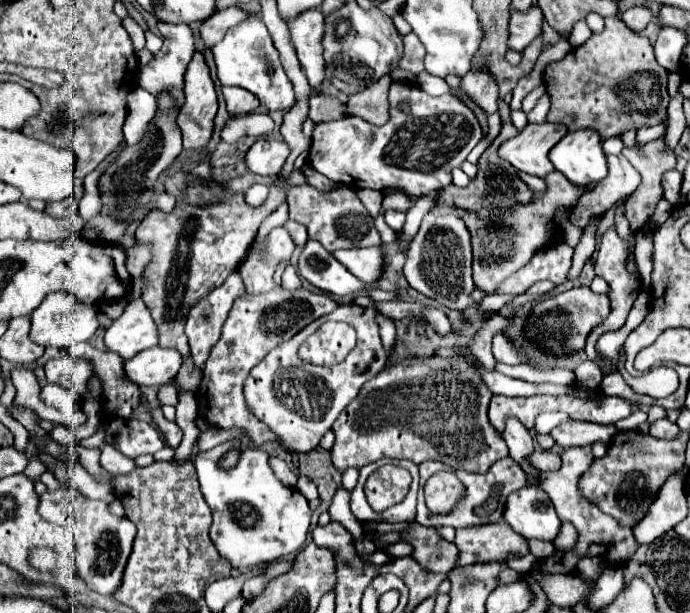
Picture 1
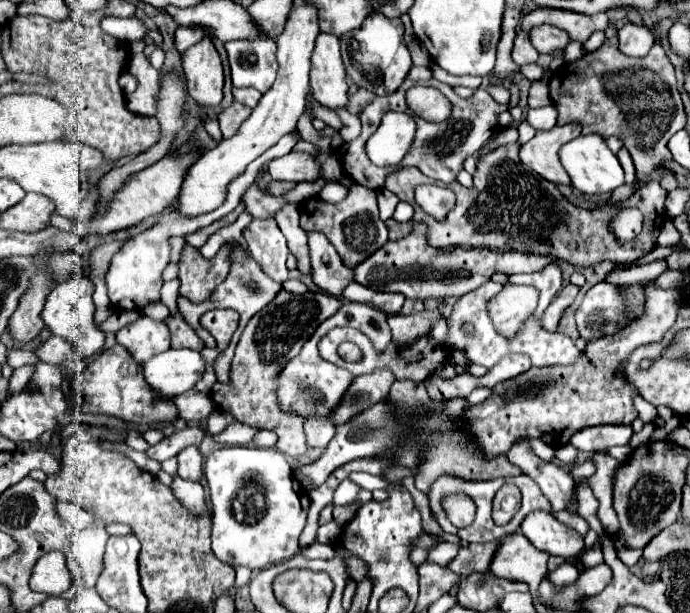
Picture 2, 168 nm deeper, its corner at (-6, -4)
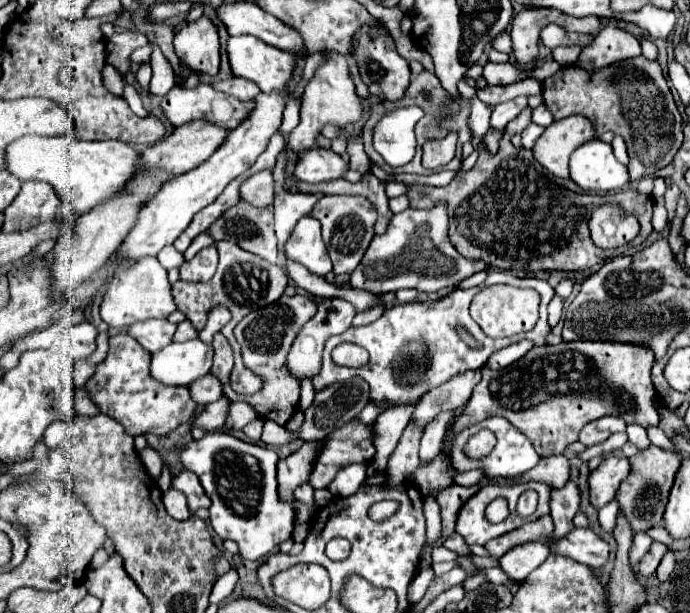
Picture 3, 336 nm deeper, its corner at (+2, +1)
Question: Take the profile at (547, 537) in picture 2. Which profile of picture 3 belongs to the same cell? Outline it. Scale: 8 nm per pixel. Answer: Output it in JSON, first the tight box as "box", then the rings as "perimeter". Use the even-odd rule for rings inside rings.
{"box":[545,528,609,570],"perimeter":[[[575,528],[569,532],[569,536],[561,540],[545,540],[551,548],[551,552],[569,556],[593,570],[599,570],[609,560],[609,544],[599,538],[591,528]]]}

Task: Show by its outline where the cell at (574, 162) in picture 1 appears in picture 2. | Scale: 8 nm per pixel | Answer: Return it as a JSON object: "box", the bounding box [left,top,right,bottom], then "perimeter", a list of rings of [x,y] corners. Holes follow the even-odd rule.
{"box":[559,133,623,195],"perimeter":[[[597,133],[581,135],[581,137],[569,141],[567,145],[561,147],[559,157],[561,157],[561,165],[565,167],[565,171],[571,177],[571,185],[575,189],[579,189],[581,193],[603,195],[603,193],[611,193],[613,189],[623,185],[623,169],[617,161],[617,157],[605,145],[605,139]]]}

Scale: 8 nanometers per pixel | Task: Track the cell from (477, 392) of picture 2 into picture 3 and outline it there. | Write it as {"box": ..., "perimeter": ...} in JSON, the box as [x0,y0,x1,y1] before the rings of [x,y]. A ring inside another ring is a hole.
{"box":[419,412,451,464],"perimeter":[[[441,412],[439,418],[433,424],[427,426],[427,430],[425,430],[425,434],[419,442],[419,460],[421,460],[421,464],[431,462],[439,454],[439,450],[443,446],[445,426],[447,426],[449,418],[451,418],[451,412]]]}

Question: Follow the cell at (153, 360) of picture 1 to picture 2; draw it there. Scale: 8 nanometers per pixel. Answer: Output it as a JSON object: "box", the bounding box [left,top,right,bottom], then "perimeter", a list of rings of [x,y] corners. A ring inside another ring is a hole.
{"box":[143,349,203,397],"perimeter":[[[167,349],[143,363],[145,381],[171,397],[189,391],[201,373],[203,357],[191,349]]]}

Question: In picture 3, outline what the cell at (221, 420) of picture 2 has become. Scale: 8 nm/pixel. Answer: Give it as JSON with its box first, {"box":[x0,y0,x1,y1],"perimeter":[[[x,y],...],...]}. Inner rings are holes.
{"box":[227,402,259,430],"perimeter":[[[233,402],[231,410],[229,410],[227,428],[229,430],[241,430],[243,426],[247,426],[249,422],[253,422],[257,418],[259,418],[259,414],[247,402]]]}

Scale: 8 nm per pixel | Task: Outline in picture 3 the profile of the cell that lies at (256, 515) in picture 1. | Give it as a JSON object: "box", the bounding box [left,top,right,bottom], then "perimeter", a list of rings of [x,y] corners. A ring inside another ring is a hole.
{"box":[181,432,293,560],"perimeter":[[[207,432],[201,440],[189,440],[181,446],[181,466],[199,476],[205,494],[211,498],[211,524],[223,538],[239,544],[245,560],[261,560],[275,552],[281,542],[293,534],[293,508],[277,496],[277,454],[269,448],[247,444],[227,432]]]}

